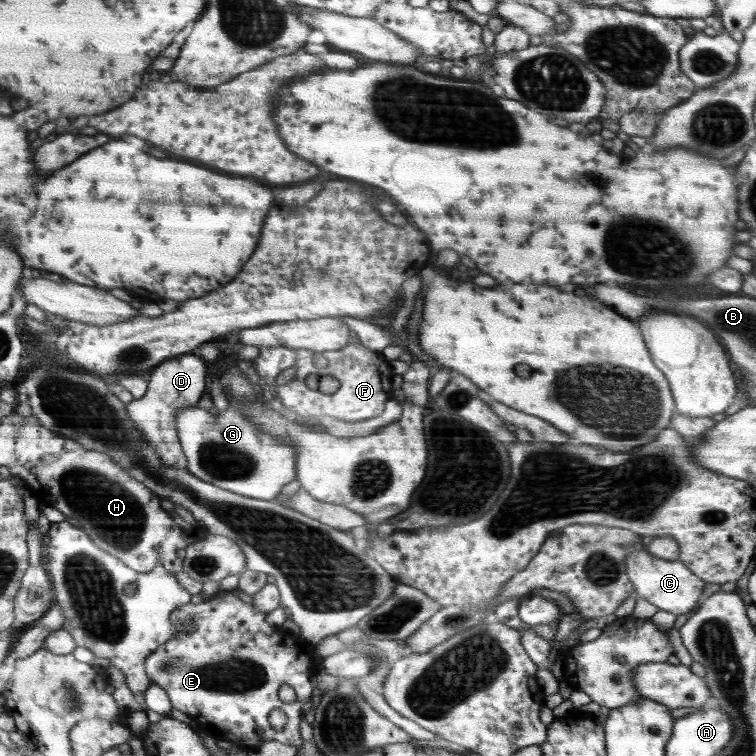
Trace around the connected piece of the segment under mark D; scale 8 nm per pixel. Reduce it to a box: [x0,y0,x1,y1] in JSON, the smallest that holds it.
[126,354,206,469]

